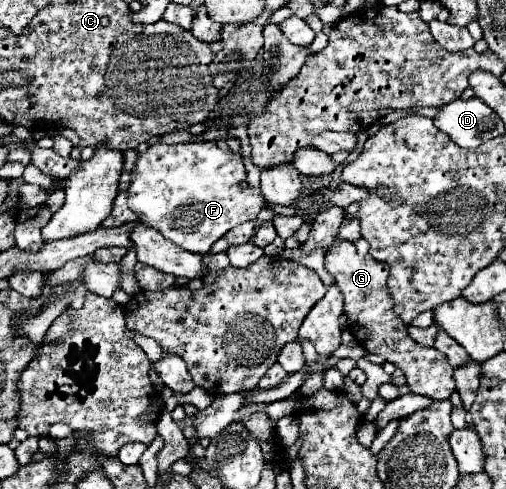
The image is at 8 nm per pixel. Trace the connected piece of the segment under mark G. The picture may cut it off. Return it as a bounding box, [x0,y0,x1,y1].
[326,241,454,399]

